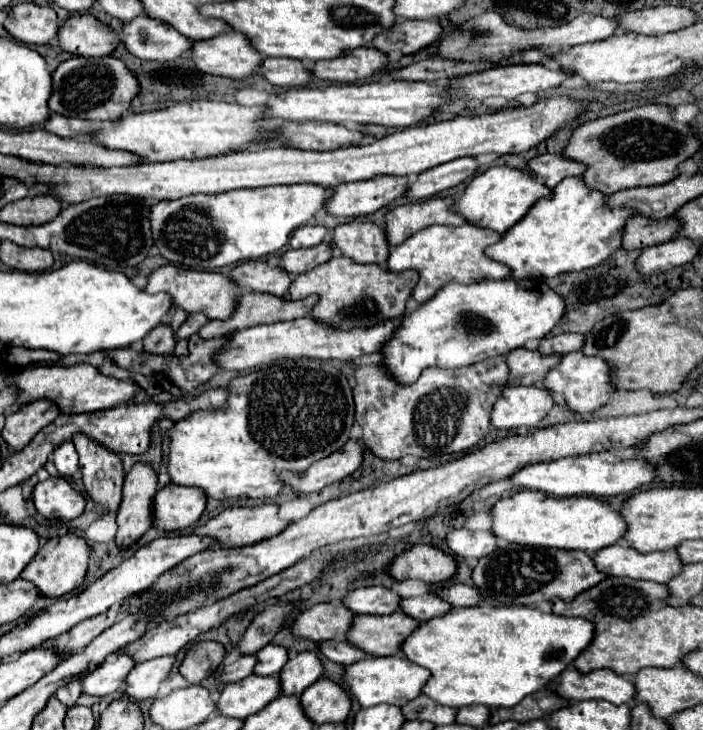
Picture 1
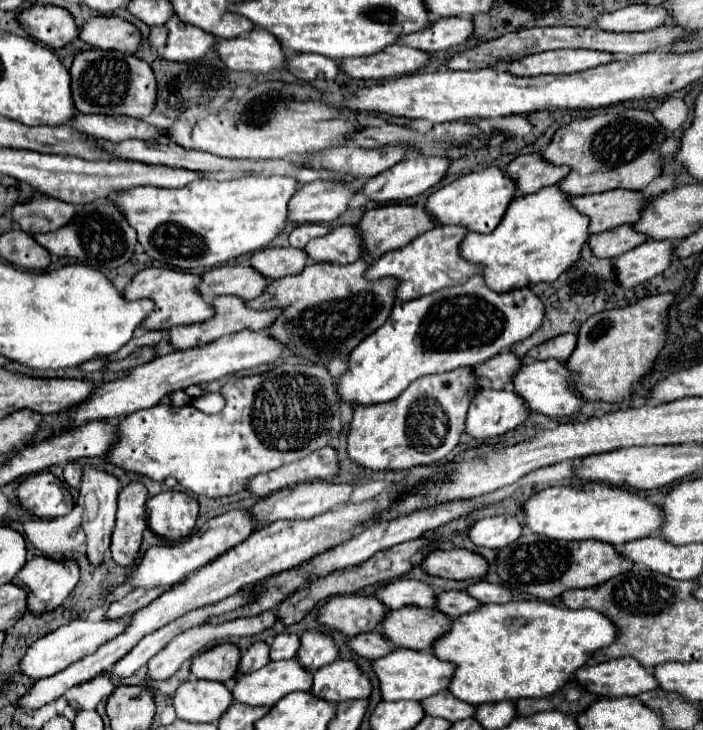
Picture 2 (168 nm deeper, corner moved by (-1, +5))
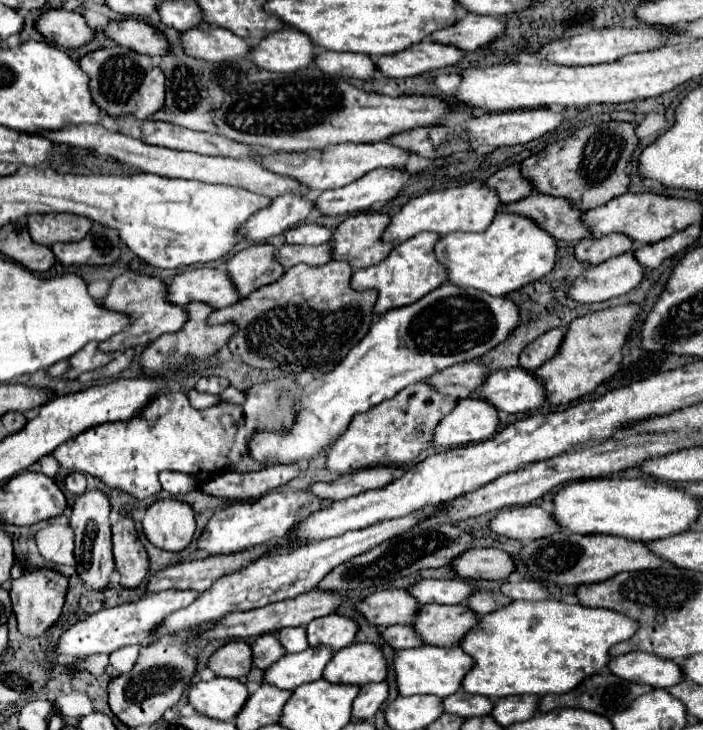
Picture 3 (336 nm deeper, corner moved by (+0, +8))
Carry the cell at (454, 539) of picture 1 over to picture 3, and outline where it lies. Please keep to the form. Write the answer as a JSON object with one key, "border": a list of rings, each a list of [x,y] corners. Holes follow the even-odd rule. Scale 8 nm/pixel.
{"border":[[[514,506],[490,520],[490,530],[512,540],[536,540],[558,530],[558,524],[540,506]]]}

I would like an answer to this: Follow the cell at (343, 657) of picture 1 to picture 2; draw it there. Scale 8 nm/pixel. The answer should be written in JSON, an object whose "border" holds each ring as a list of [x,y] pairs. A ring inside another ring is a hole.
{"border":[[[379,631],[363,633],[359,637],[353,637],[349,641],[349,645],[357,655],[367,657],[367,659],[379,659],[379,657],[387,655],[389,651],[393,651],[393,645]]]}

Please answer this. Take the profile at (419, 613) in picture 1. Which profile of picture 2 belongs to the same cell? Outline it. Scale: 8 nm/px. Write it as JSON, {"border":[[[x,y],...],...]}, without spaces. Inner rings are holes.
{"border":[[[443,591],[437,595],[437,609],[453,619],[457,619],[459,615],[471,613],[477,607],[479,607],[477,599],[471,599],[471,595],[463,591]]]}

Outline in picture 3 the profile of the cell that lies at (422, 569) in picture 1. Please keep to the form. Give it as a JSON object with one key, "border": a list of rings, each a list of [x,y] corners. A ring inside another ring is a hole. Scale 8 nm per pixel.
{"border":[[[472,548],[450,562],[452,570],[466,580],[502,580],[514,570],[510,556],[498,548]]]}

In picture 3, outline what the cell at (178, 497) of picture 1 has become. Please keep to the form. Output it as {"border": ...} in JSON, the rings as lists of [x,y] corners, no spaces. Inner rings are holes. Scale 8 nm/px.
{"border":[[[164,498],[148,506],[142,520],[146,538],[164,550],[184,550],[194,536],[194,510],[190,504]]]}

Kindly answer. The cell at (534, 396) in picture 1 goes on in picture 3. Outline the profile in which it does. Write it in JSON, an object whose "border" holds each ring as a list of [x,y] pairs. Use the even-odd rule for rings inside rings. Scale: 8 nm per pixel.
{"border":[[[482,398],[458,400],[456,408],[438,424],[434,442],[442,448],[478,444],[494,436],[498,430],[498,408]]]}

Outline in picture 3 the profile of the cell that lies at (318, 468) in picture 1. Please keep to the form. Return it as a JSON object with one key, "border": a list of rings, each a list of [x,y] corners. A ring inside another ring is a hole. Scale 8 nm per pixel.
{"border":[[[274,464],[258,472],[222,472],[222,476],[214,476],[202,484],[202,492],[222,498],[236,498],[236,500],[254,500],[260,498],[264,492],[274,490],[282,484],[288,484],[302,472],[300,464]]]}

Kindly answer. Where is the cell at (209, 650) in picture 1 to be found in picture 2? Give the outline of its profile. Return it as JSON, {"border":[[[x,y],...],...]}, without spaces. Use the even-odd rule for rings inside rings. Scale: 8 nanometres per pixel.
{"border":[[[221,643],[193,659],[191,671],[197,679],[209,681],[227,681],[235,677],[241,653],[239,647],[233,643]]]}

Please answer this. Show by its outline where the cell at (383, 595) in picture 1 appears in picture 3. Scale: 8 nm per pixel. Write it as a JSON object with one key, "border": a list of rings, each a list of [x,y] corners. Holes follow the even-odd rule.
{"border":[[[418,580],[408,588],[420,604],[462,604],[472,590],[464,580]]]}

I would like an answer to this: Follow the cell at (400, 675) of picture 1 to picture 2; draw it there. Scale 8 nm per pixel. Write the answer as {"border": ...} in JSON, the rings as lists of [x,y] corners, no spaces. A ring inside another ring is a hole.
{"border":[[[395,649],[389,655],[377,659],[373,663],[373,669],[381,681],[381,695],[385,701],[401,701],[401,699],[421,701],[449,687],[451,677],[455,673],[455,663],[441,661],[431,651],[421,653],[413,649]]]}

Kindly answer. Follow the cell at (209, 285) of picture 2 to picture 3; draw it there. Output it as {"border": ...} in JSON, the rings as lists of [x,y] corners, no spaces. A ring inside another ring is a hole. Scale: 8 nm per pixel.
{"border":[[[198,268],[186,270],[168,286],[168,300],[186,306],[192,300],[212,304],[214,308],[224,308],[240,300],[240,294],[234,290],[230,274],[218,268]]]}

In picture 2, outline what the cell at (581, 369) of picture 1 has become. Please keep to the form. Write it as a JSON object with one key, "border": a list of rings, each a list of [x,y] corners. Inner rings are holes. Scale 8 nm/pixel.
{"border":[[[555,359],[527,361],[521,365],[513,379],[513,391],[523,397],[527,409],[533,413],[543,413],[547,417],[571,417],[575,411],[581,409],[583,399],[573,389],[569,389],[571,385],[571,375],[563,367],[563,363]]]}

